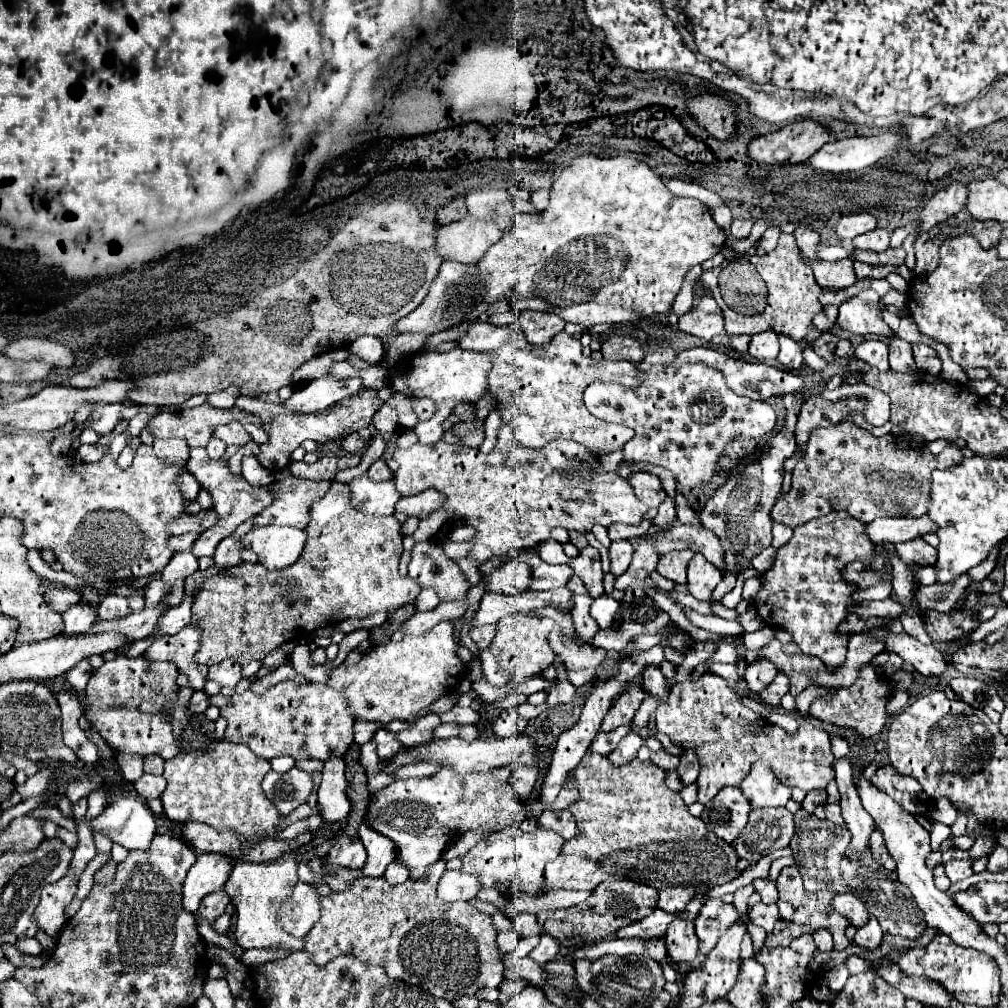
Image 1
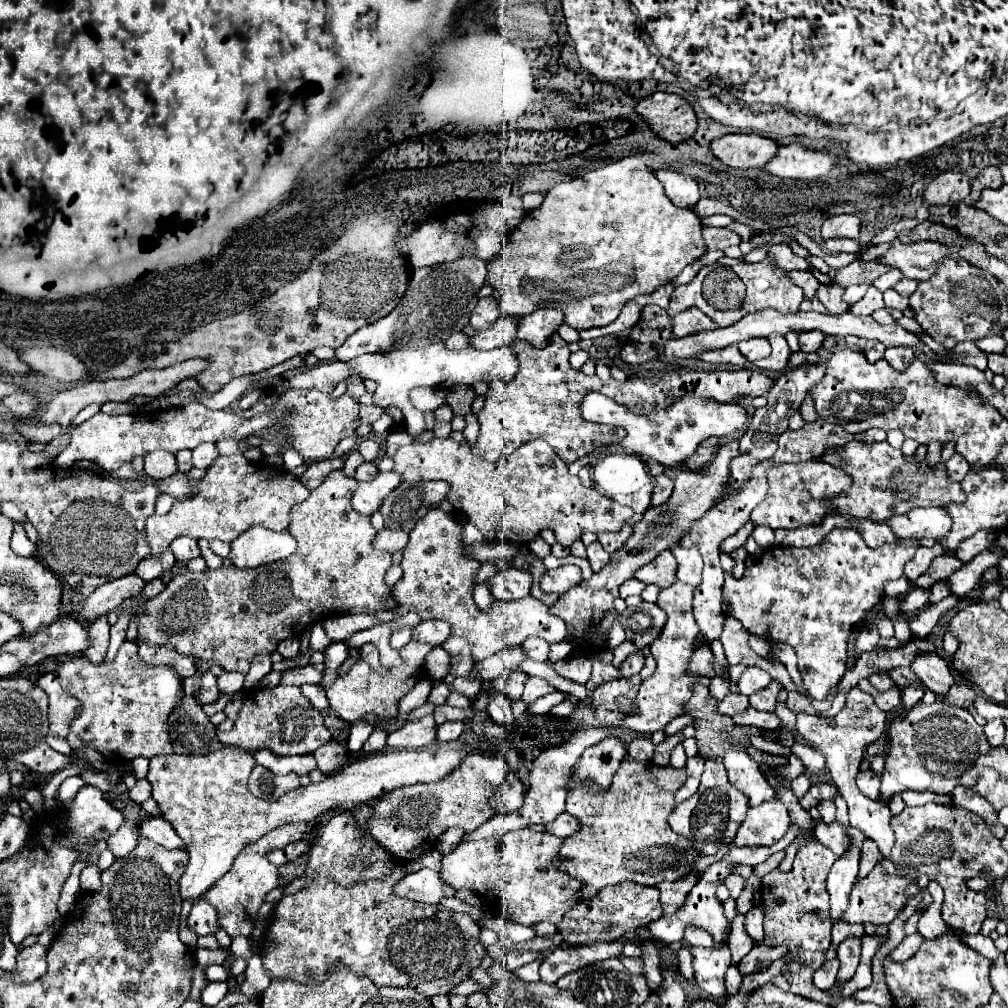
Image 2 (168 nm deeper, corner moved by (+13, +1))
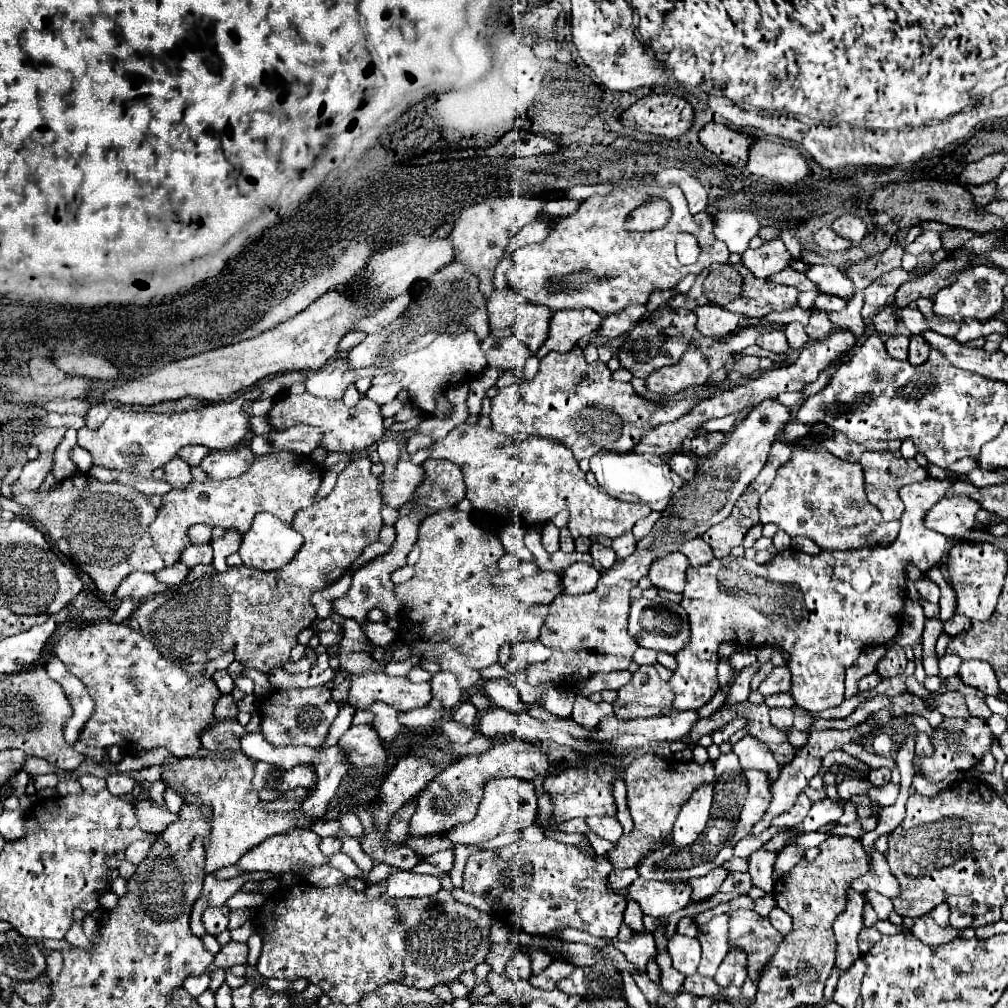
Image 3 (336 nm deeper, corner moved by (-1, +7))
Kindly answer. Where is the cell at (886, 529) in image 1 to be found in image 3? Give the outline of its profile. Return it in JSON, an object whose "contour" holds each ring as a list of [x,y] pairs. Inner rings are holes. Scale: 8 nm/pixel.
{"contour":[[[954,495],[940,499],[926,515],[926,527],[946,535],[962,539],[976,523],[976,513],[982,505],[966,495]]]}

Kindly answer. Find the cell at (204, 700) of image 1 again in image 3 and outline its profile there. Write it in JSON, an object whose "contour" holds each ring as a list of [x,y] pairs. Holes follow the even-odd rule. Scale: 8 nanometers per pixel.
{"contour":[[[216,671],[212,679],[216,681],[216,685],[218,685],[218,689],[222,693],[230,693],[234,689],[234,681],[232,681],[232,677],[226,671]]]}

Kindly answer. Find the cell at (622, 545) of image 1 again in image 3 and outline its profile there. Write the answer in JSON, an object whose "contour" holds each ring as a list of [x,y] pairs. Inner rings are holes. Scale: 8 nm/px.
{"contour":[[[592,543],[590,555],[592,555],[592,559],[598,561],[604,569],[608,569],[610,565],[614,565],[614,561],[616,561],[616,553],[614,553],[610,547],[602,547],[600,543]]]}

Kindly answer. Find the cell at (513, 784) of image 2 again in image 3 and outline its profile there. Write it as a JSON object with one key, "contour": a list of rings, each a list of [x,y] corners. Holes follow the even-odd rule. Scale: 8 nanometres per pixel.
{"contour":[[[512,777],[510,779],[494,779],[494,781],[486,783],[486,787],[484,787],[484,797],[478,805],[476,817],[470,823],[454,827],[454,831],[448,833],[448,839],[452,843],[480,845],[500,833],[512,833],[512,831],[526,829],[528,825],[532,825],[536,821],[536,799],[538,797],[536,797],[534,785],[530,781],[512,779]]]}

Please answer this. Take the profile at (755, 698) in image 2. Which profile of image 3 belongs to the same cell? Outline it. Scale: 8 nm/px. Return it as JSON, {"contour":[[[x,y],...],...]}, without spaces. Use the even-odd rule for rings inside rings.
{"contour":[[[778,693],[778,695],[766,697],[766,705],[768,707],[794,707],[794,699],[790,693]]]}

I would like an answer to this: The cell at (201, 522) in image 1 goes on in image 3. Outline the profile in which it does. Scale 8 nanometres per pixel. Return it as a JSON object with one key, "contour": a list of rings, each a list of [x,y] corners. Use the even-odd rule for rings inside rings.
{"contour":[[[280,451],[256,457],[252,467],[236,479],[222,479],[210,483],[192,481],[186,489],[172,489],[164,495],[164,505],[158,509],[158,515],[150,525],[154,549],[162,555],[164,565],[172,567],[180,559],[182,551],[190,547],[188,529],[196,523],[238,529],[240,533],[246,533],[250,531],[254,515],[260,511],[268,511],[280,521],[290,523],[300,509],[310,507],[314,503],[314,495],[320,487],[322,475],[324,471],[310,457],[296,455],[292,451]]]}

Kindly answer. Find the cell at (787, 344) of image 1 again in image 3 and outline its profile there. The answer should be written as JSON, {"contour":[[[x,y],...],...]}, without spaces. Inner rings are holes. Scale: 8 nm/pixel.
{"contour":[[[792,323],[792,325],[788,325],[788,327],[786,327],[786,337],[788,337],[790,349],[794,349],[794,351],[802,349],[802,347],[808,343],[808,339],[810,339],[810,337],[806,335],[802,323]]]}

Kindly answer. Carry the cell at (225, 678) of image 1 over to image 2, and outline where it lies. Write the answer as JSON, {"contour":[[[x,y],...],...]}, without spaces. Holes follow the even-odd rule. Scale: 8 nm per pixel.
{"contour":[[[224,671],[222,675],[218,675],[218,689],[220,689],[220,693],[234,695],[234,693],[238,693],[242,689],[242,683],[244,683],[244,675],[242,673]]]}

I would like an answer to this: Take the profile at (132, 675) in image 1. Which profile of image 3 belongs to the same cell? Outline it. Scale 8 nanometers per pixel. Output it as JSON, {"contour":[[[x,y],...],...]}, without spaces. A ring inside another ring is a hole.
{"contour":[[[106,619],[90,623],[86,627],[70,629],[54,647],[56,657],[76,675],[94,699],[94,715],[82,727],[80,741],[90,747],[106,749],[110,745],[122,747],[126,753],[140,753],[154,747],[166,747],[176,757],[190,757],[200,749],[200,735],[214,723],[214,705],[220,699],[220,691],[212,679],[190,677],[184,669],[164,659],[158,649],[140,633],[130,631],[124,623],[114,625]]]}

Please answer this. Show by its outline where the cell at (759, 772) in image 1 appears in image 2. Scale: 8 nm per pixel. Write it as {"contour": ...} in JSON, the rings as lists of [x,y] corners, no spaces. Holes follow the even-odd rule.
{"contour":[[[728,751],[724,755],[724,765],[728,771],[730,783],[750,799],[750,807],[756,807],[776,797],[774,789],[768,785],[768,781],[760,773],[760,763],[748,753]]]}

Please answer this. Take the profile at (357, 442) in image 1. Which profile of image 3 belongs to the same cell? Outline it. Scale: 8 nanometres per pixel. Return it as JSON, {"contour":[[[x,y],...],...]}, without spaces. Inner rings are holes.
{"contour":[[[300,393],[300,395],[286,395],[284,399],[280,399],[278,403],[272,405],[270,413],[268,413],[268,421],[274,429],[288,429],[292,425],[298,423],[306,423],[306,425],[316,425],[324,429],[324,439],[322,439],[322,447],[328,451],[362,451],[370,445],[374,445],[376,441],[380,441],[386,433],[384,429],[384,419],[380,413],[380,405],[370,401],[368,397],[364,397],[356,407],[346,407],[340,399],[336,401],[328,401],[328,399],[320,399],[314,397],[310,393]]]}

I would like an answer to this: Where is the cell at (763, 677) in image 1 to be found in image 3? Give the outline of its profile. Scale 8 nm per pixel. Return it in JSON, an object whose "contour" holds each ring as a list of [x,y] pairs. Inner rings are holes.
{"contour":[[[774,667],[772,673],[760,683],[758,691],[768,697],[774,693],[786,693],[792,687],[792,677],[790,677],[790,669],[788,667]]]}

